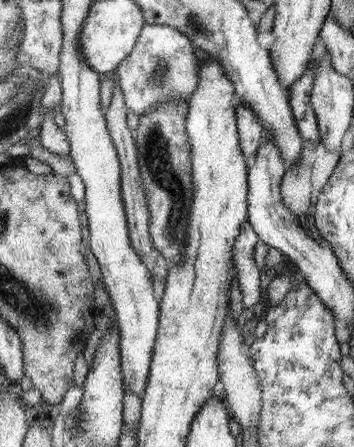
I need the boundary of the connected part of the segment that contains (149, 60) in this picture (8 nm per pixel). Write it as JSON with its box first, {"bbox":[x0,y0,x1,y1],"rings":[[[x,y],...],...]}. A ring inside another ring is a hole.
{"bbox":[116,24,201,116],"rings":[[[146,24],[130,55],[116,68],[117,86],[125,96],[128,110],[140,116],[162,101],[178,99],[179,111],[186,116],[187,98],[198,86],[198,74],[201,68],[194,53],[195,48],[176,28]]]}

